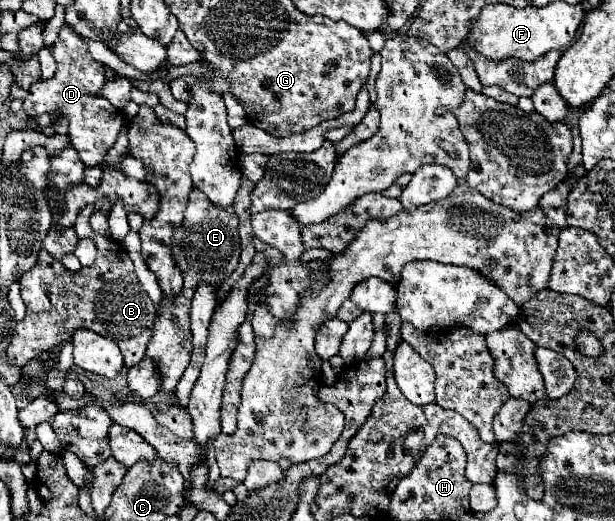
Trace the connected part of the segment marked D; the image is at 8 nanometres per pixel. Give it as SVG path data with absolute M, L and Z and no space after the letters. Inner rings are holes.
M69 25L59 31L59 39L51 53L55 61L59 61L57 73L53 79L37 83L37 105L29 97L25 101L25 111L27 115L51 113L57 117L67 117L71 121L71 145L79 151L79 157L87 167L97 167L105 161L107 151L115 145L121 129L127 125L127 119L123 111L115 109L107 99L95 97L95 93L105 83L105 67L93 61L87 45Z

